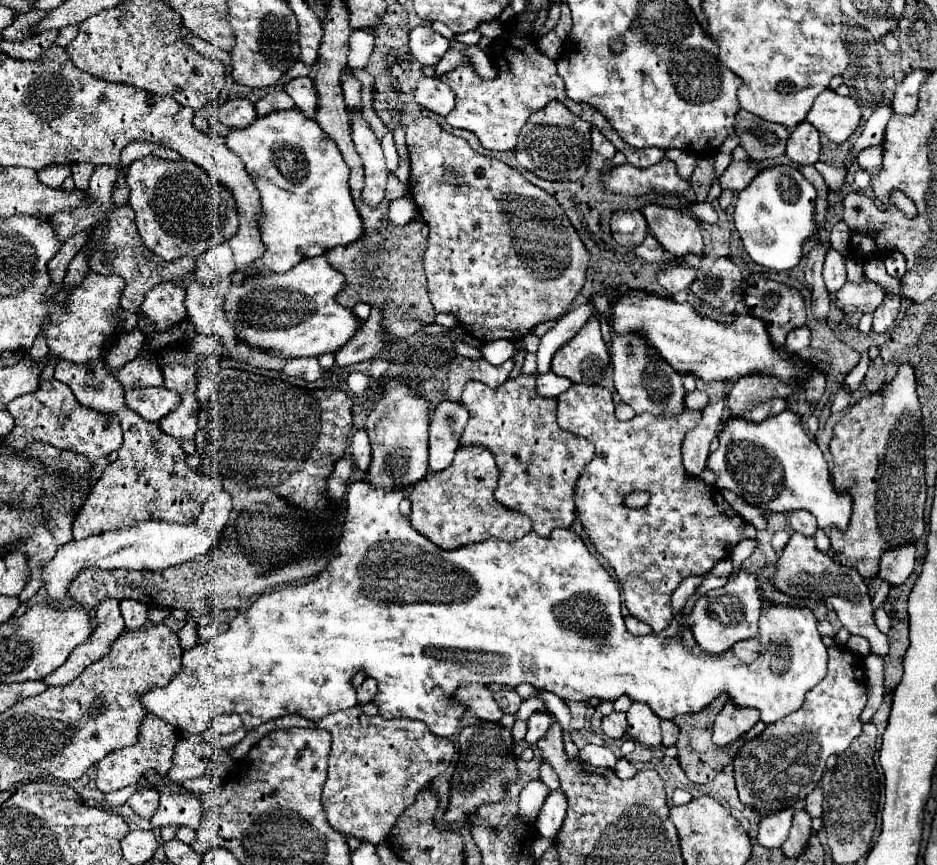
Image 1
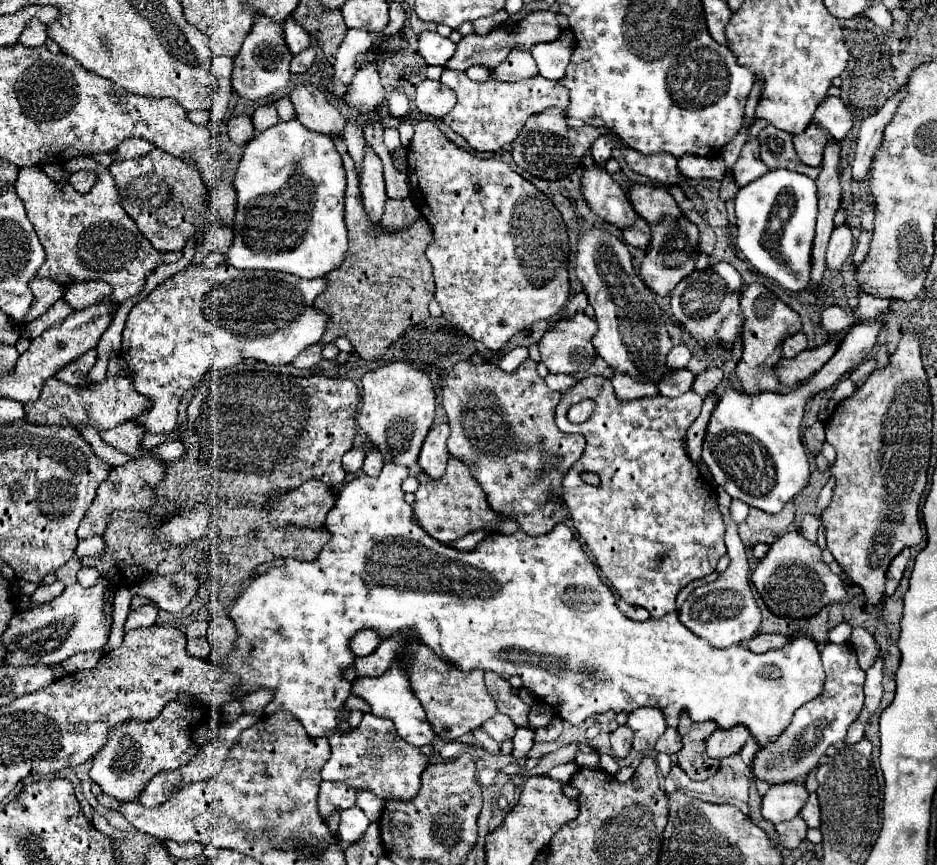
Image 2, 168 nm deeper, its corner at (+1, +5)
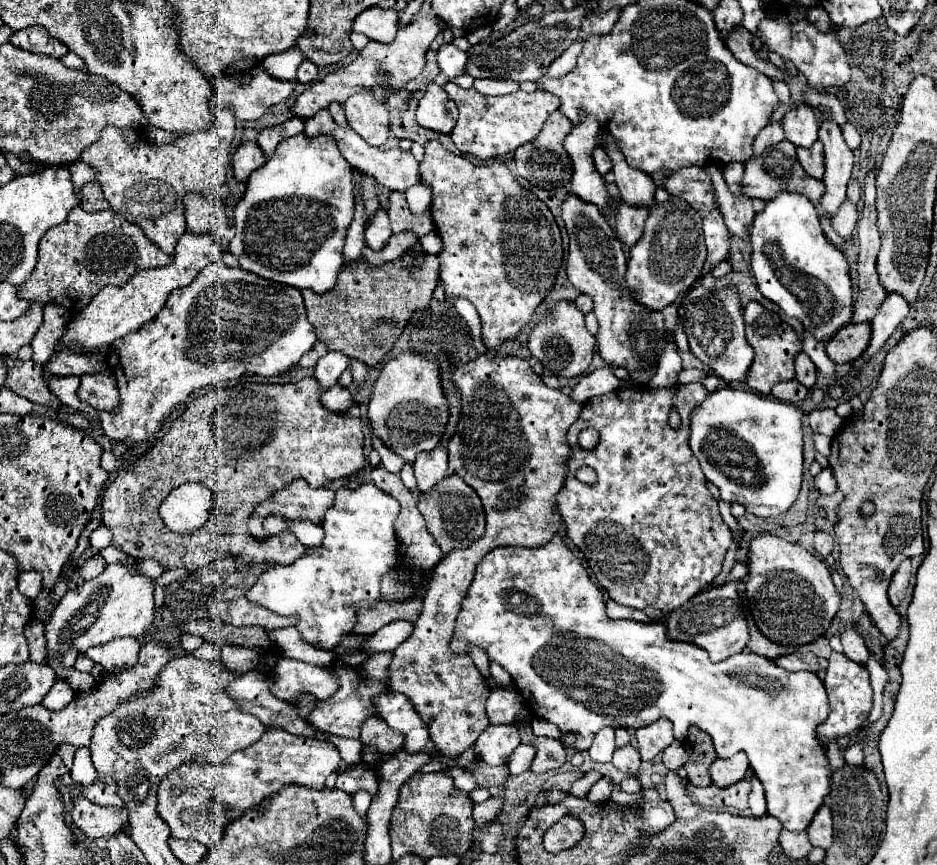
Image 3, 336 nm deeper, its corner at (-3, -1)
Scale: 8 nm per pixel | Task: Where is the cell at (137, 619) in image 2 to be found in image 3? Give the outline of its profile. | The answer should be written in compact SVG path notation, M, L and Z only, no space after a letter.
M107 564L105 570L93 578L83 582L81 586L77 586L75 590L69 590L61 602L57 604L49 624L45 626L45 638L47 638L47 650L53 652L61 652L65 654L69 648L77 648L79 652L97 646L97 644L107 644L111 638L119 638L119 636L141 636L153 622L153 614L155 614L155 602L153 602L153 580L133 572L129 566L125 564Z

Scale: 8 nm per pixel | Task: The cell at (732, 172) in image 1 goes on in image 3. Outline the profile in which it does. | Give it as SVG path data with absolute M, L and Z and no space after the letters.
M771 122L769 126L765 126L759 136L755 138L755 144L753 144L753 150L755 150L755 156L759 156L765 148L769 146L775 146L777 142L785 140L785 134L781 130L781 122Z

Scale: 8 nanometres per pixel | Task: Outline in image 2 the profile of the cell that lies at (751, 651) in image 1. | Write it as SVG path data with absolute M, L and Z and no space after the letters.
M757 634L751 640L747 640L743 646L751 652L767 652L771 648L781 648L787 642L787 636L783 634Z

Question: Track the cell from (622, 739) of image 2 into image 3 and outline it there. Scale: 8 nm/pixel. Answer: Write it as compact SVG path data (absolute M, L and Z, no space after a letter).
M627 744L627 746L619 748L619 750L615 750L611 762L613 762L615 768L619 768L619 770L623 770L623 772L635 776L635 778L639 778L641 758L639 758L639 752L637 752L635 744Z

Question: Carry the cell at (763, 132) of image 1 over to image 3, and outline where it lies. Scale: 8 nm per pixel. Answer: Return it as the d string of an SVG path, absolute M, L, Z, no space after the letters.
M787 140L779 142L777 146L769 148L769 150L763 150L761 156L757 158L749 158L745 162L745 176L741 180L741 192L747 194L749 198L761 198L761 200L769 200L769 198L775 198L781 190L789 190L789 192L795 192L795 194L803 194L807 196L809 200L813 200L813 206L817 208L819 212L819 220L821 220L821 228L825 232L825 236L835 244L839 246L841 250L845 248L847 240L841 238L833 226L831 226L831 218L821 210L821 194L825 192L825 184L821 180L815 180L811 176L805 174L805 170L801 168L801 164L797 162L797 154L795 154L795 146Z

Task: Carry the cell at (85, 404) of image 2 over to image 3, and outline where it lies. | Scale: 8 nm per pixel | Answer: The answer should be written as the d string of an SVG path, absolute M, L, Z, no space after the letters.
M101 370L97 374L83 374L80 377L79 398L91 404L95 410L115 410L119 404L117 382L111 370Z

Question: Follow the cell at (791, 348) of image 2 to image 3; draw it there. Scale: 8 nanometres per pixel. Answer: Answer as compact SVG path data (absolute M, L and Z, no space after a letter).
M799 354L799 358L795 358L795 378L799 384L803 384L807 390L811 390L817 382L817 368L815 364L809 360L807 354Z

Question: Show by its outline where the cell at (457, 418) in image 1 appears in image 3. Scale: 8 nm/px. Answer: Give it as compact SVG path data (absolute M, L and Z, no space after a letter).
M437 446L431 452L419 452L417 460L413 462L413 472L417 480L417 490L427 492L431 490L439 480L449 476L449 466L447 466L447 448Z

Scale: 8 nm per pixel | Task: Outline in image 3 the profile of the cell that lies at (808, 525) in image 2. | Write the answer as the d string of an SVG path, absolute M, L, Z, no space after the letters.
M817 532L815 534L815 542L813 542L817 554L821 558L827 558L833 550L835 550L835 538L831 534L825 534L825 532Z

